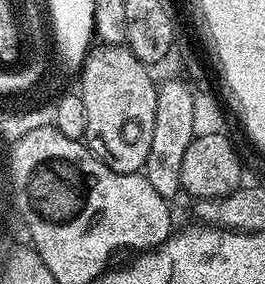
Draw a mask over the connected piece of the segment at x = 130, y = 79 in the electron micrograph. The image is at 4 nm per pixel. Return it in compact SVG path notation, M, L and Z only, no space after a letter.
M98 47L92 49L79 72L79 95L87 109L83 143L111 170L140 173L147 162L147 150L151 150L158 85L149 77L150 69L128 49Z

